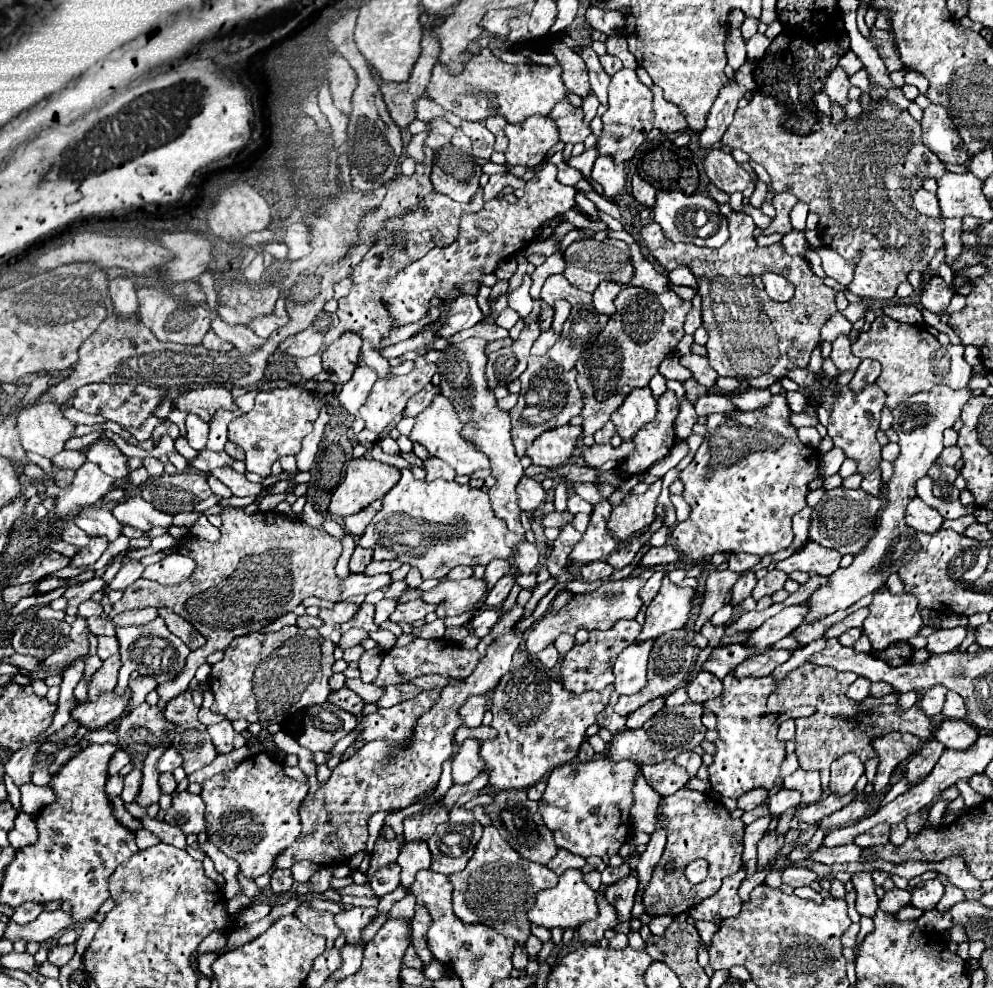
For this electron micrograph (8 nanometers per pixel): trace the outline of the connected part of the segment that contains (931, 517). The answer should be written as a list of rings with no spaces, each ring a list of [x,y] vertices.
[[[913,498],[907,506],[907,514],[905,514],[905,524],[917,524],[917,532],[927,532],[933,534],[941,528],[943,524],[943,516],[927,506],[921,498]]]

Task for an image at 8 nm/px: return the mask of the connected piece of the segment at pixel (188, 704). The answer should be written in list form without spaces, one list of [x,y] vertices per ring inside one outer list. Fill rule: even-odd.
[[[191,692],[173,698],[165,708],[165,718],[175,726],[173,746],[183,756],[183,770],[193,774],[215,760],[215,746],[207,734],[207,726],[197,720],[199,708],[191,700]]]

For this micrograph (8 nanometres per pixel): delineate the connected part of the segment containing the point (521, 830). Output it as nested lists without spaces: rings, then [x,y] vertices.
[[[507,790],[507,792],[497,792],[493,796],[493,802],[491,804],[483,804],[485,808],[485,814],[491,816],[491,824],[499,830],[499,834],[523,856],[523,858],[529,858],[533,862],[539,862],[539,864],[547,864],[555,852],[557,852],[557,846],[555,846],[555,840],[553,840],[553,834],[551,830],[543,824],[541,816],[539,816],[539,810],[537,810],[537,802],[531,802],[527,798],[527,792],[525,790]]]

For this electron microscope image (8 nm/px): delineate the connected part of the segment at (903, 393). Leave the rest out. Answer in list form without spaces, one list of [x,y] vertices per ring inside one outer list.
[[[877,316],[871,328],[853,342],[851,350],[861,360],[871,358],[881,362],[883,372],[877,378],[877,384],[887,394],[889,408],[895,408],[909,396],[931,390],[937,384],[947,384],[949,388],[965,388],[971,380],[971,366],[963,358],[965,348],[961,344],[941,346],[937,338],[923,326],[901,324],[889,316]]]

